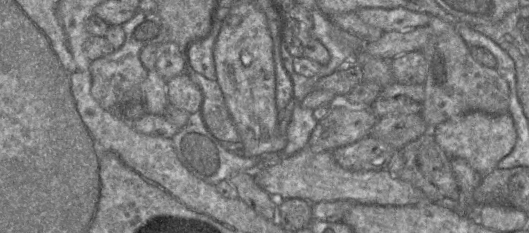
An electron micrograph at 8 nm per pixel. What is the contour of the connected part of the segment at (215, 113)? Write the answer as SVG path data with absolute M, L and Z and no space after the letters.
M189 67L186 72L203 95L198 118L204 122L207 129L219 142L241 141L218 82L207 79Z

